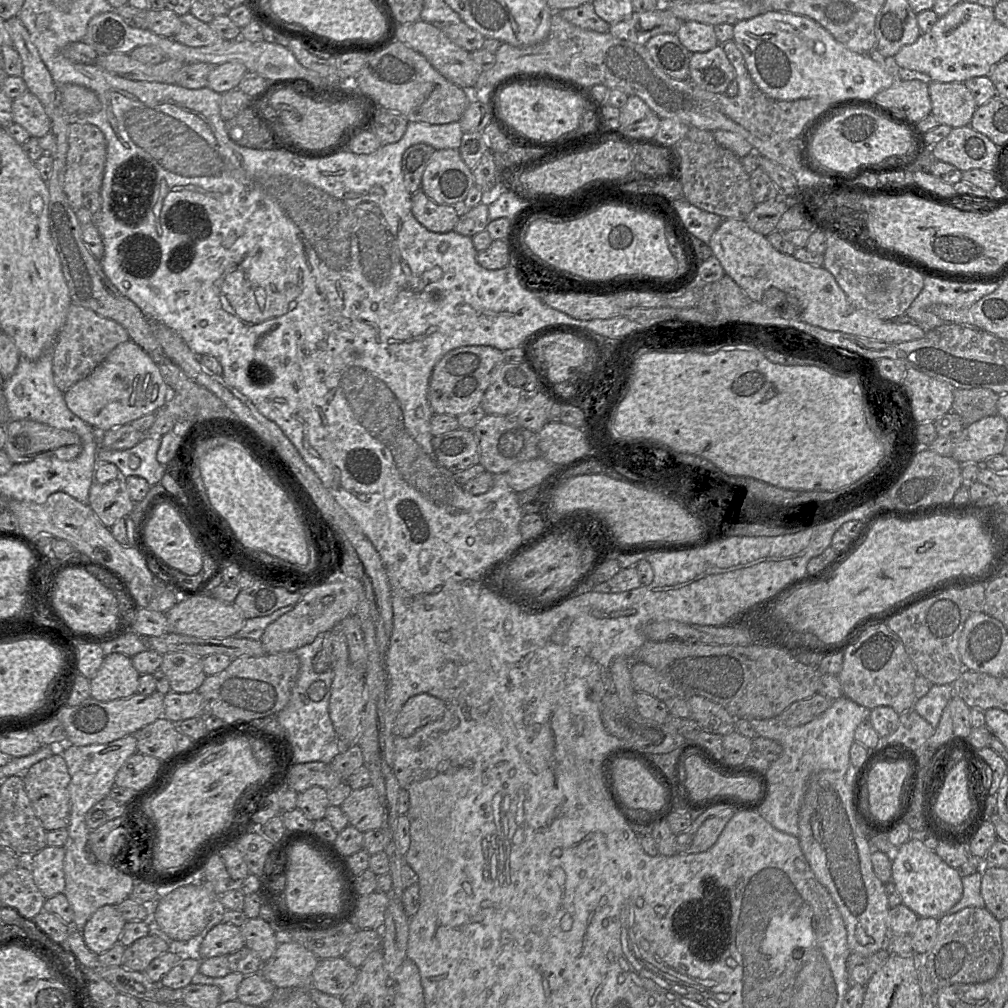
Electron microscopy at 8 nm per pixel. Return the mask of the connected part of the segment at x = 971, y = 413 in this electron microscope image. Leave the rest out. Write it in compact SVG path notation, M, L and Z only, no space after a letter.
M955 388L951 411L959 415L966 427L984 417L997 415L999 397L987 388Z

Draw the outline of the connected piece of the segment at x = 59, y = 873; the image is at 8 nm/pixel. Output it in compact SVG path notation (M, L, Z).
M46 845L29 858L25 858L34 883L48 898L63 893L65 887L65 848Z

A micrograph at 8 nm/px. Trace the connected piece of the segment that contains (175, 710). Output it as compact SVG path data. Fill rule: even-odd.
M198 691L164 695L164 715L175 724L196 716L204 716L204 699Z

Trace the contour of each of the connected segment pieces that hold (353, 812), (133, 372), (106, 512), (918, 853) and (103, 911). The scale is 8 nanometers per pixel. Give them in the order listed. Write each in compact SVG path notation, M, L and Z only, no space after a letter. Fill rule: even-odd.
M372 785L352 790L340 808L348 819L348 825L362 833L383 826L383 807Z
M129 340L116 346L85 378L64 393L69 410L100 433L154 414L167 401L170 389L151 356Z
M122 477L105 484L93 481L88 498L90 508L101 523L109 529L119 519L129 516L134 508Z
M911 838L893 852L892 882L901 895L902 903L919 917L939 919L947 914L963 895L959 869L949 866L935 850Z
M116 906L100 907L90 917L81 932L86 946L96 955L109 951L119 942L123 933L126 921Z

